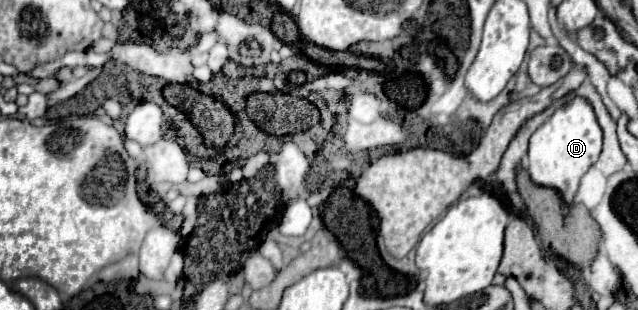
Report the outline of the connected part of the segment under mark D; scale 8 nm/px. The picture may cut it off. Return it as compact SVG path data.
M572 97L558 109L532 137L528 147L528 175L538 187L556 189L564 205L574 203L580 179L596 163L602 147L602 129L594 117L590 103L582 97Z

